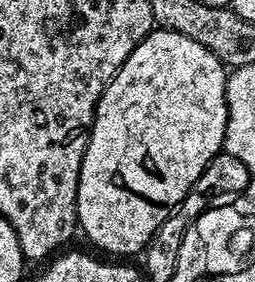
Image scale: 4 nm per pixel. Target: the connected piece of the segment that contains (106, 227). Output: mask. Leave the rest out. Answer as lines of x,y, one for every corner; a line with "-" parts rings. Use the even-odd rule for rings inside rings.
152,30
152,32
149,33
148,36
145,37
145,39
142,40
142,42
140,42
140,44
137,45
133,51
131,51
127,61
124,62
121,67
119,67
117,74
113,77
113,79
111,79
111,81
108,82
107,85
105,85
103,96
97,102
97,106
95,107
95,116
93,119
91,119
91,127
87,134
87,148
83,151
83,161
81,162
79,181
77,182
77,218
79,219
77,228
80,233
84,232
84,234
87,235
88,238
100,248
100,250
98,249
100,253
112,252
112,254
115,255
112,257
115,258
131,258
127,256
133,255
134,252
136,252
136,254
142,253
144,249
146,249
149,241
153,238
153,234
157,234
159,227
167,221
167,217
170,216
172,211
179,207
179,203
181,203
181,201
184,200
188,194
190,194
191,188
197,182
197,178
201,178
201,174
205,170
205,166
209,166
209,162
212,160
212,158
216,156
218,152
223,151
223,135
227,129
227,109
226,107
220,106
220,104
225,96
228,75
229,72
225,65
219,61
212,52
205,50
205,46
201,46
201,42
193,42
193,38
185,38
185,34
164,32
162,30

